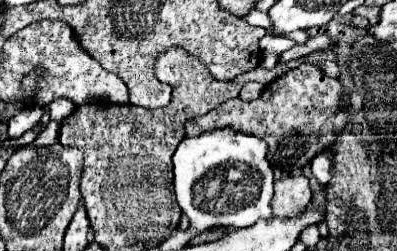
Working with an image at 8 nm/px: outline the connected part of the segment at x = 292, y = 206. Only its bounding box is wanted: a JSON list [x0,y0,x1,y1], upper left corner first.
[272,176,312,218]

